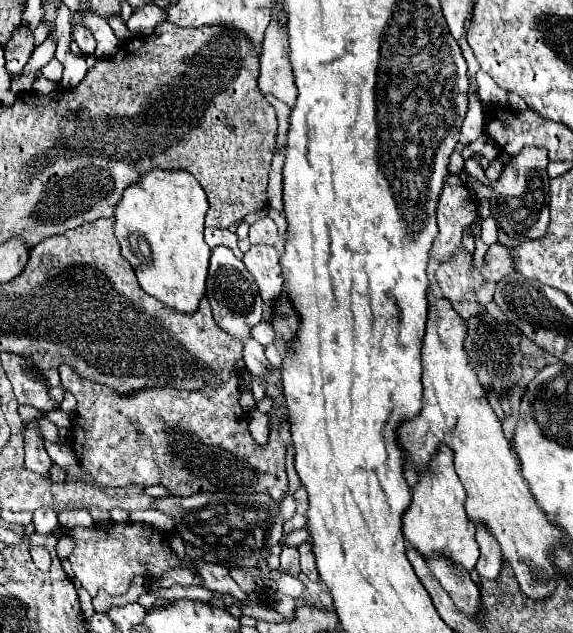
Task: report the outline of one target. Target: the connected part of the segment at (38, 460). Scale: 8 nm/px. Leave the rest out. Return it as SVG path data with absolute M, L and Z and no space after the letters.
M31 421L25 427L25 467L49 479L49 467L53 461L49 459L43 443L41 443L41 429L37 421Z

